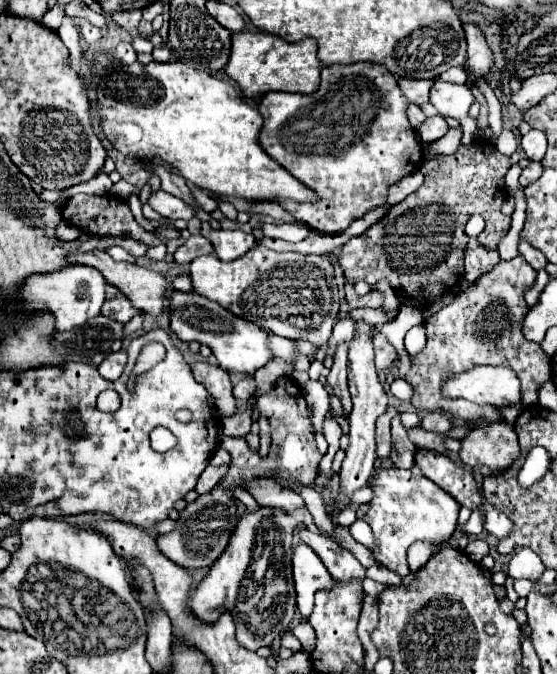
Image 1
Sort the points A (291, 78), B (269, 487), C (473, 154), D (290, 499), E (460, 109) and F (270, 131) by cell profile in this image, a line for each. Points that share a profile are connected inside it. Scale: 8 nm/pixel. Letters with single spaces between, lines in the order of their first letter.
A
B D
C
E
F

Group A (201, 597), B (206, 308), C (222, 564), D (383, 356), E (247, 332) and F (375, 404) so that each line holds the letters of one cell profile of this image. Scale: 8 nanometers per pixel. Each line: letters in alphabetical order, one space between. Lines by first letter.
A C
B E
D
F

